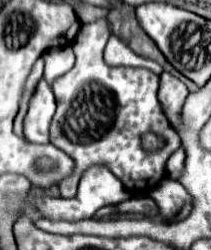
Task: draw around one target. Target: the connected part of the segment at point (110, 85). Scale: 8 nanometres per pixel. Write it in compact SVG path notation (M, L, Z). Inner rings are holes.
M96 19L94 23L82 25L72 49L76 55L76 63L74 67L58 77L52 83L54 95L56 95L56 113L52 117L50 123L50 143L56 145L58 149L62 149L66 155L70 155L76 161L76 171L72 173L72 177L64 179L58 187L62 197L74 197L77 193L78 181L82 177L82 173L92 167L92 165L104 165L108 169L112 169L112 173L124 183L124 187L132 193L150 193L166 175L166 161L168 157L180 147L180 137L178 133L170 127L166 115L162 113L162 107L158 103L158 75L154 75L148 69L136 69L136 67L110 67L104 63L102 59L102 51L104 51L104 37L110 37L110 25L106 19ZM146 133L158 133L158 137L164 137L164 145L160 149L148 151L142 147L142 135Z

